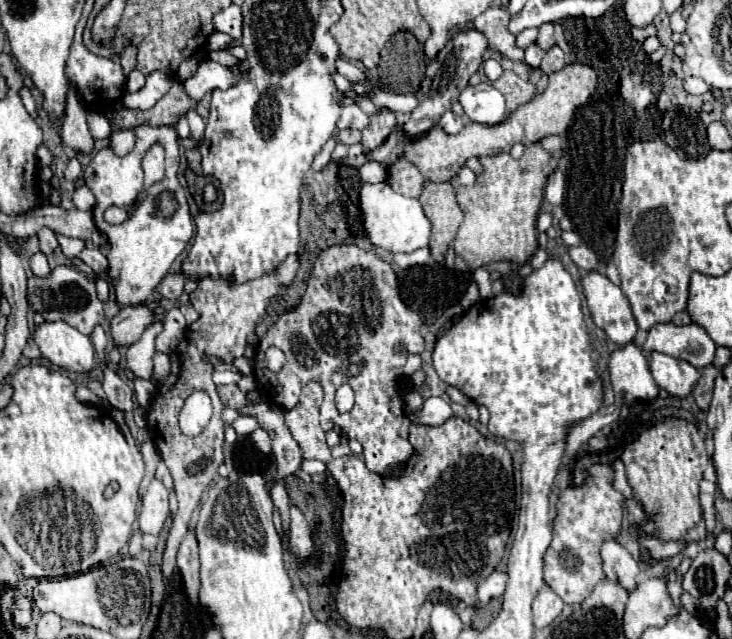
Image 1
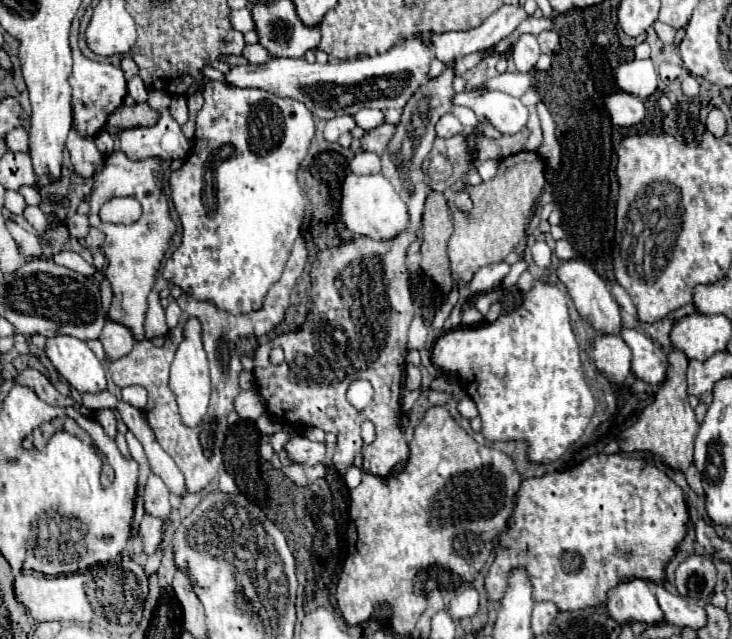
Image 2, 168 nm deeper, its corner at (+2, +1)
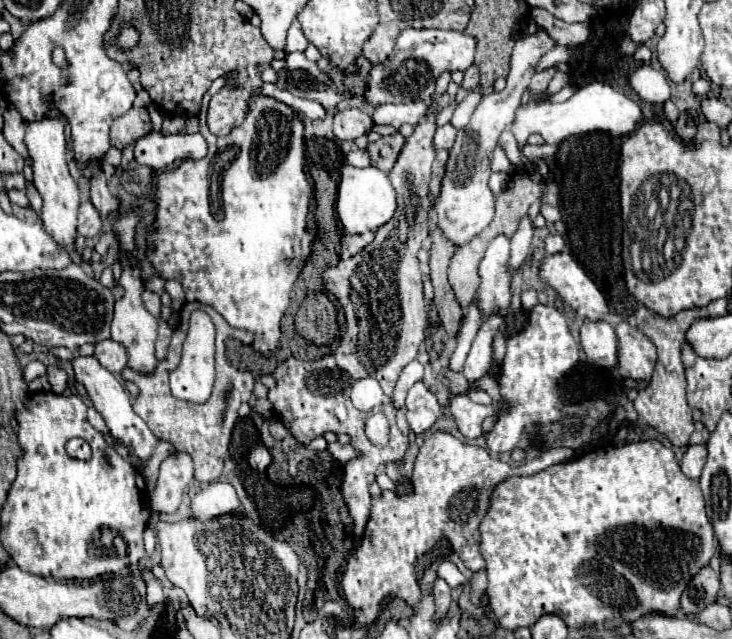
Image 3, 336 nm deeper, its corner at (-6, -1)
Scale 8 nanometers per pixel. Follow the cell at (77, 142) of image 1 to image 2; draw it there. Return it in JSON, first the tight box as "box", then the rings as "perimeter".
{"box":[67,129,105,177],"perimeter":[[[75,129],[69,131],[67,149],[69,149],[69,153],[71,153],[71,163],[73,163],[73,167],[75,167],[75,171],[77,171],[81,177],[91,177],[91,175],[103,165],[105,155],[97,149],[95,139],[93,139],[93,137],[85,139],[85,137],[79,135]]]}

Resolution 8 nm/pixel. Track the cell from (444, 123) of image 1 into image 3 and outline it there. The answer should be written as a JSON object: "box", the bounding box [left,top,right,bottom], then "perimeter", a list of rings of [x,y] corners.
{"box":[433,123,457,151],"perimeter":[[[451,123],[439,127],[439,129],[435,131],[435,137],[433,137],[435,149],[437,149],[437,151],[439,151],[439,149],[451,149],[453,143],[455,143],[455,135],[457,135],[457,129],[455,129]]]}

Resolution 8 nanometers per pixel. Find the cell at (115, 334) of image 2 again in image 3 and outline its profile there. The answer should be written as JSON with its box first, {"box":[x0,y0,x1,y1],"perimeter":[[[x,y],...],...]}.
{"box":[95,339,127,373],"perimeter":[[[111,339],[101,341],[101,343],[95,345],[95,357],[111,373],[119,373],[127,365],[127,351],[125,351],[125,347],[121,347],[119,343],[115,343]]]}

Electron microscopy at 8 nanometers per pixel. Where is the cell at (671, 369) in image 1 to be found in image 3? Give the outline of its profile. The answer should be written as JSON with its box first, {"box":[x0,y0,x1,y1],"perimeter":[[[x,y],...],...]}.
{"box":[615,323,657,381],"perimeter":[[[619,323],[615,327],[617,333],[617,373],[629,379],[649,381],[655,369],[657,353],[655,345],[633,325]]]}

